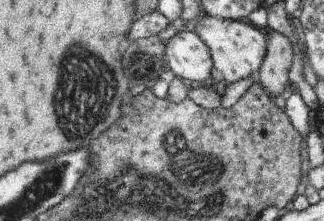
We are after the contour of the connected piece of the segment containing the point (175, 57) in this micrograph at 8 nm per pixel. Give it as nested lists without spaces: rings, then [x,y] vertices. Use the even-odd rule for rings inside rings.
[[[180,31],[172,35],[164,43],[164,65],[168,65],[176,79],[186,81],[190,87],[202,87],[212,83],[212,57],[208,47],[196,33]]]

